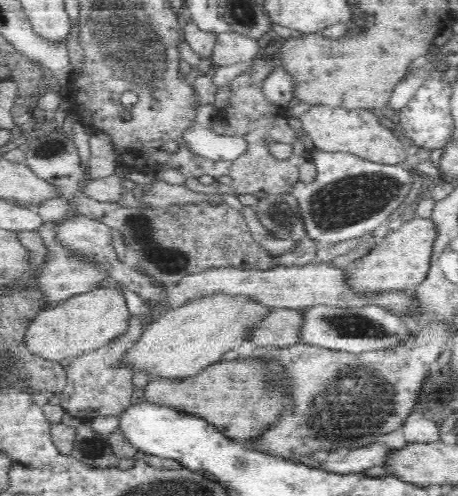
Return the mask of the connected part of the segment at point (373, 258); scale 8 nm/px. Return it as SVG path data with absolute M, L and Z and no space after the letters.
M417 216L401 221L384 236L382 244L369 250L366 258L362 256L350 267L349 281L357 290L390 290L419 285L428 276L438 233L437 221L432 217Z

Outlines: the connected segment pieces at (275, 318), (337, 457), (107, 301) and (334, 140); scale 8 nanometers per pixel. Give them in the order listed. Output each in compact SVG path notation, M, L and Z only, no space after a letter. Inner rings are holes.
M278 309L258 328L251 343L257 347L264 345L288 346L304 341L302 328L306 319L301 310Z
M373 443L358 449L343 453L330 453L327 461L323 462L323 469L340 473L364 473L372 466L386 465L391 454L398 452L390 444Z
M102 284L90 291L76 294L49 309L40 312L25 338L25 346L38 356L48 360L71 359L107 346L112 340L120 339L132 324L122 285Z
M326 104L311 106L308 112L299 116L304 132L315 144L316 149L326 152L347 152L378 164L399 165L409 156L391 128L384 127L368 109L346 109Z

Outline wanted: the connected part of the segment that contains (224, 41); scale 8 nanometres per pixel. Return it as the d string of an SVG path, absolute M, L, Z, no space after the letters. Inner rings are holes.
M231 30L217 35L210 58L213 59L216 66L223 67L226 64L254 58L258 54L258 50L260 50L258 38Z

